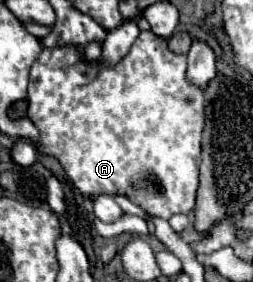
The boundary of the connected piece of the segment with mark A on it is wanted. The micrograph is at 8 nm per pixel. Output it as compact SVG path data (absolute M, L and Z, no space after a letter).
M151 30L141 32L137 40L133 42L129 54L113 68L103 68L99 64L85 64L77 50L71 48L55 48L55 50L45 50L37 58L37 62L31 68L31 78L29 78L29 110L27 110L29 120L37 126L41 140L39 140L39 152L55 156L71 182L83 192L85 196L99 196L99 194L125 194L131 202L139 204L145 208L149 214L159 216L169 220L173 214L189 214L195 206L195 190L199 184L197 178L197 168L201 162L201 130L205 122L205 100L203 100L203 88L187 82L187 56L185 54L175 54L169 50L167 40L155 36Z

